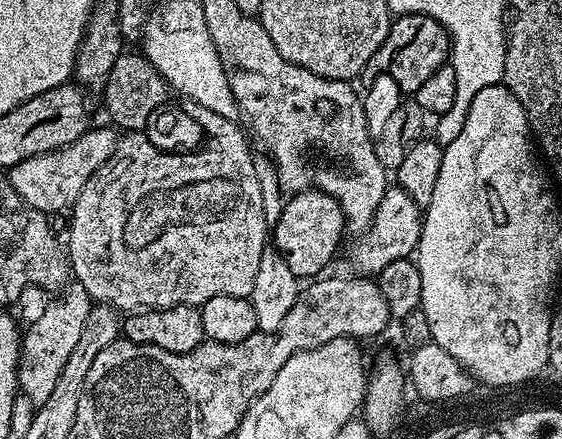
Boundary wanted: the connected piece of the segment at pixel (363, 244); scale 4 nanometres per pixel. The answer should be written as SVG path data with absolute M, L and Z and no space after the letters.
M389 185L386 193L382 193L382 201L378 201L372 222L361 235L364 236L354 240L348 251L348 259L356 270L353 272L360 277L379 276L386 265L409 258L422 242L422 208L399 185Z

